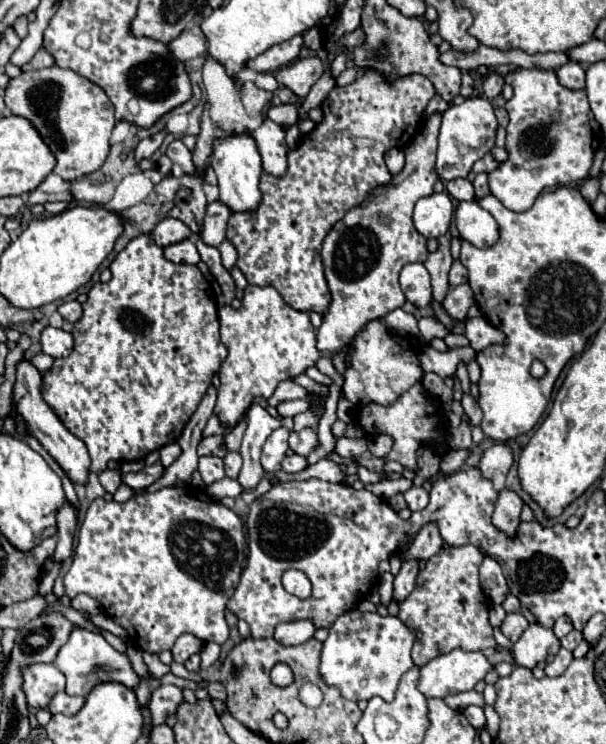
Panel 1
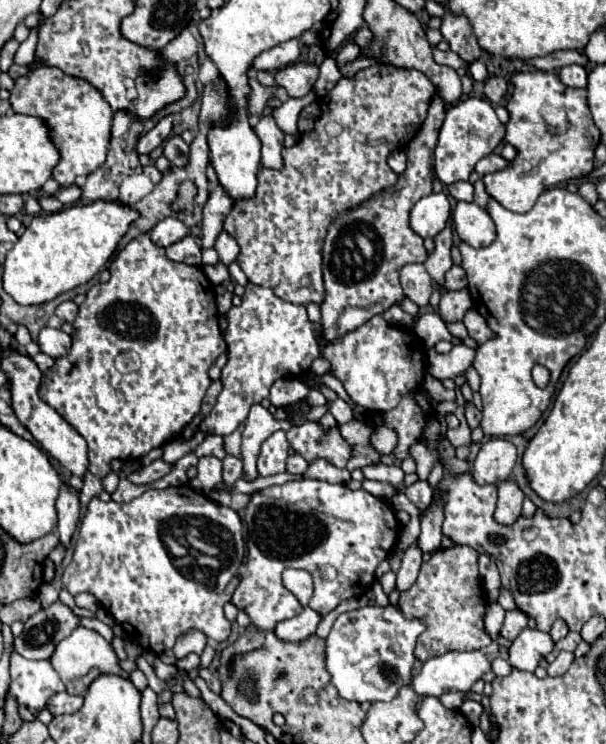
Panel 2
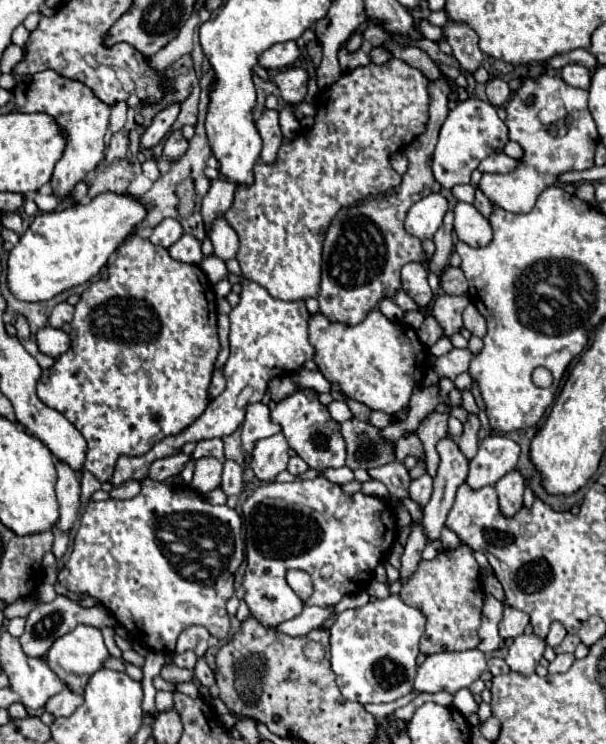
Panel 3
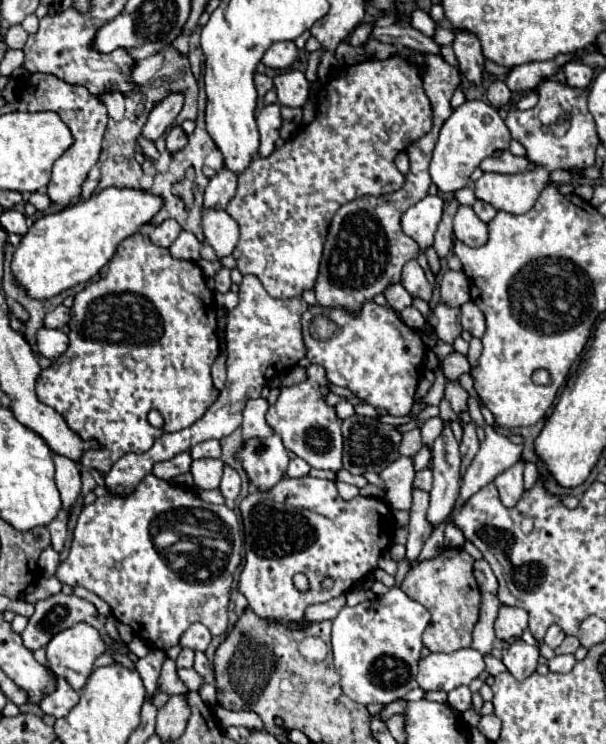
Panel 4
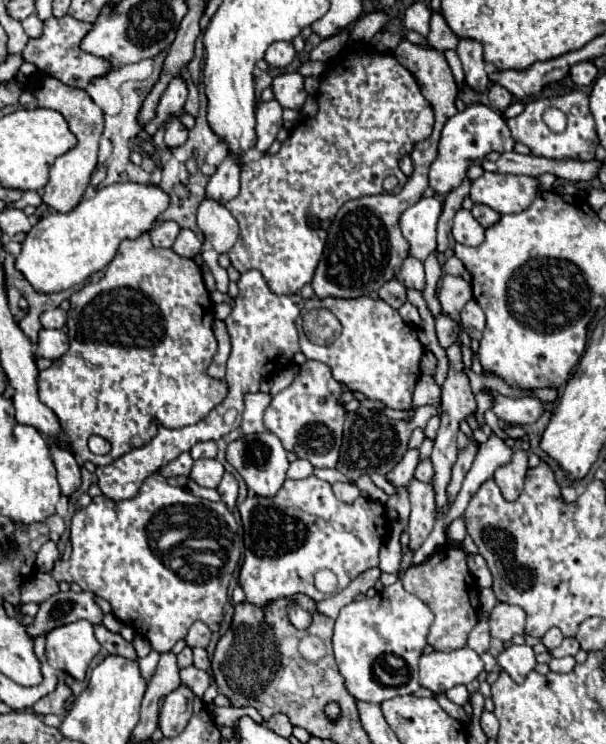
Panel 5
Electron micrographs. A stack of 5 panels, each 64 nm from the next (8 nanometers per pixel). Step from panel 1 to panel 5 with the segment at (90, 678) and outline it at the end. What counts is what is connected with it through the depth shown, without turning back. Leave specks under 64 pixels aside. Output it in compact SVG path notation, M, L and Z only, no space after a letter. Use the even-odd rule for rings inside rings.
M78 620L54 628L46 636L46 658L52 668L66 672L76 680L84 680L92 658L102 650L88 620Z

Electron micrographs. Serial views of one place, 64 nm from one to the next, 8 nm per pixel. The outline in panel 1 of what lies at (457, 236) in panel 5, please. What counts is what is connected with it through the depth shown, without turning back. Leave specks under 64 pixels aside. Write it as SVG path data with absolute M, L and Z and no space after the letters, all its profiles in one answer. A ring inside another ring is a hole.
M460 202L456 208L456 228L462 240L468 240L476 248L488 248L500 238L498 222L490 212L478 206L478 202Z

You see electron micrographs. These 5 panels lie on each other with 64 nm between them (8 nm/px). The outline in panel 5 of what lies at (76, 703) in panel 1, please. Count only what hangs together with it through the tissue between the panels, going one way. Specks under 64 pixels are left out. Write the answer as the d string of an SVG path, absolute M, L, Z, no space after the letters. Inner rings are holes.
M58 682L58 688L54 692L50 692L48 696L44 696L44 700L38 700L32 708L40 716L44 716L44 714L64 716L66 714L66 702L70 696L72 696L70 686L66 686L64 682Z

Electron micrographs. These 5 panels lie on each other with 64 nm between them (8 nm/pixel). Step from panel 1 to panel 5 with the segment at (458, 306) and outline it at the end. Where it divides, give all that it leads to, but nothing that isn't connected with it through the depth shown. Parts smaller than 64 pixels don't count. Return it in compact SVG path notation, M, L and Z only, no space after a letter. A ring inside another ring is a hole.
M442 312L438 318L436 318L436 334L438 334L438 340L440 340L440 346L442 348L448 348L450 344L454 344L460 336L460 328L458 328L458 322L452 320L446 312Z

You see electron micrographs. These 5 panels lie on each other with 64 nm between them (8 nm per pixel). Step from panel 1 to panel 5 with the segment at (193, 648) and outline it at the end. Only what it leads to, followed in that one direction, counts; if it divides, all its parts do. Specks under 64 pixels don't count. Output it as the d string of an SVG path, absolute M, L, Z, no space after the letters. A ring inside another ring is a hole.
M194 622L192 626L190 626L190 630L188 630L188 634L186 634L186 644L190 646L190 648L196 648L196 646L200 646L200 648L206 648L208 646L208 642L210 642L210 636L212 636L212 632L210 632L210 628L204 624L204 622Z

